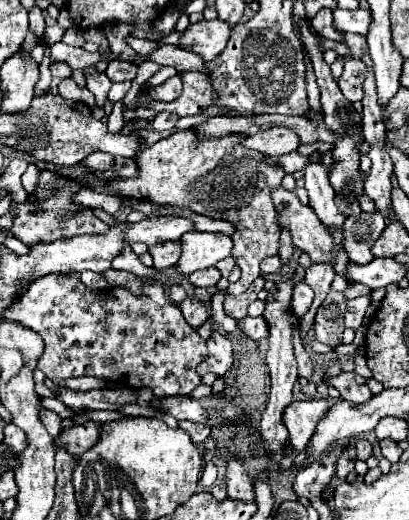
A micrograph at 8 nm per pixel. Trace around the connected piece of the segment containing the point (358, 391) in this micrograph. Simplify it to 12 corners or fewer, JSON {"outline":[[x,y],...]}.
{"outline":[[356,372],[328,380],[344,400],[362,404],[372,398],[366,380]]}

